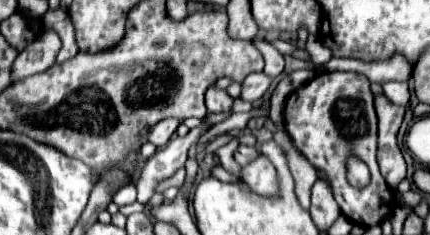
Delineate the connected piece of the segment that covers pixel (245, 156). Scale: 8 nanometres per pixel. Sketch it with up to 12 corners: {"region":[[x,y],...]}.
{"region":[[245,144],[237,148],[235,160],[241,166],[253,162],[259,156],[257,148]]}

